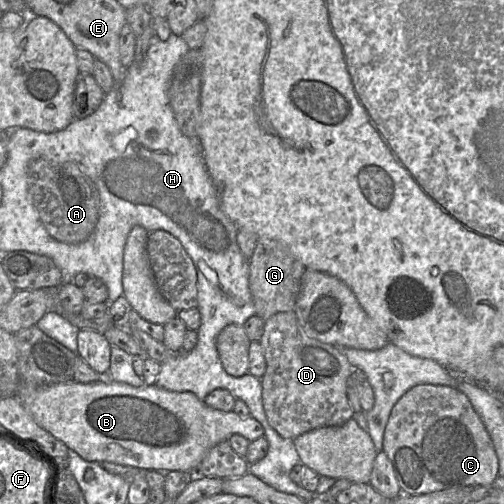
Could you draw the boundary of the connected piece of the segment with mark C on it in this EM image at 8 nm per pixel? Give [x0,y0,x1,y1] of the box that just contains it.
[383,384,499,495]

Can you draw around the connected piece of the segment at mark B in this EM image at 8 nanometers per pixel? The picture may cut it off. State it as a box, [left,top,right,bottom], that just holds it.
[16,375,264,471]

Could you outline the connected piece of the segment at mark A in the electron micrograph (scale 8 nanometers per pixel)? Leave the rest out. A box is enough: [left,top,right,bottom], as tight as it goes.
[27,158,100,244]

